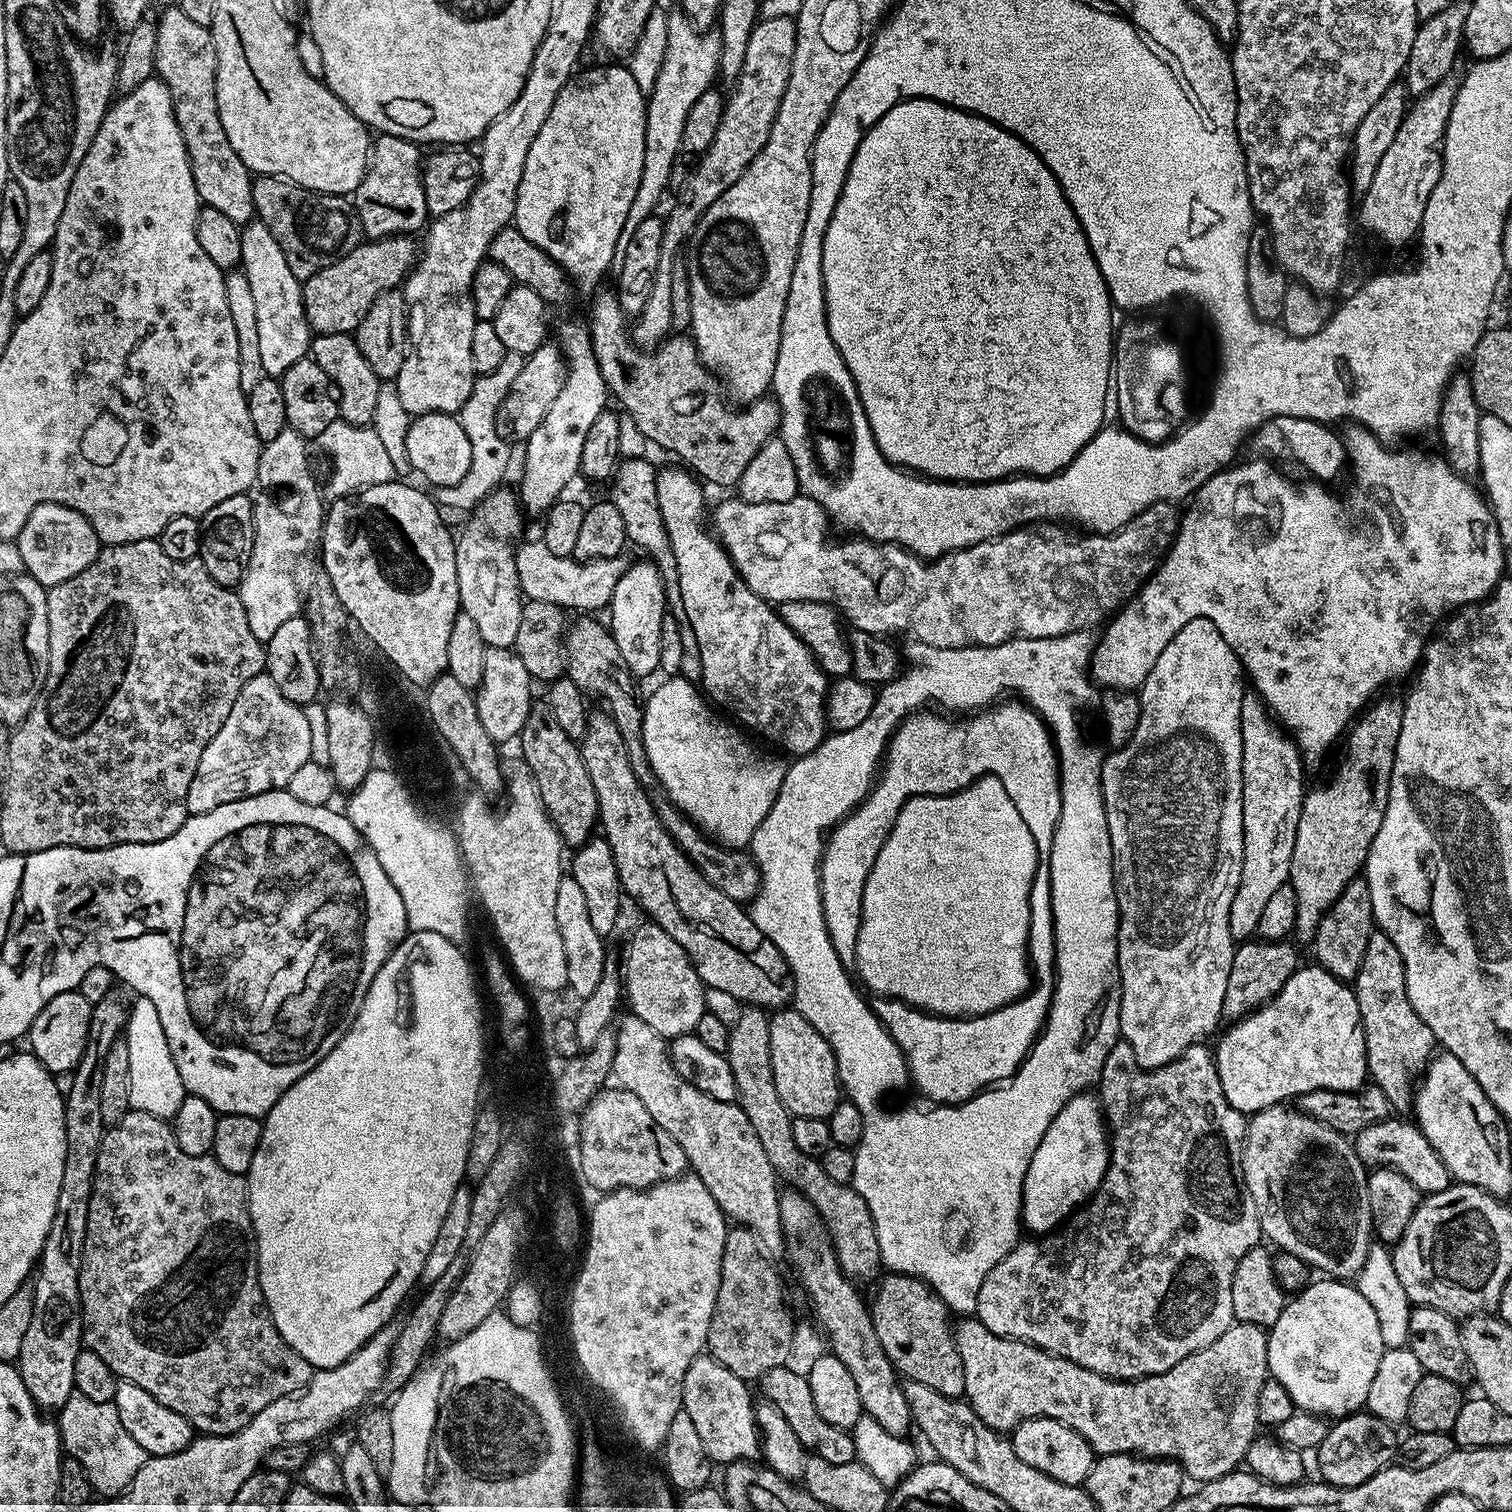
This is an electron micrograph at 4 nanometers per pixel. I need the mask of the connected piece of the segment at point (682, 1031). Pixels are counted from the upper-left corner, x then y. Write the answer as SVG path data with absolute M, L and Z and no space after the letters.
M643 922L632 932L628 957L622 960L622 979L626 989L626 1004L631 1015L642 1018L646 1026L658 1030L665 1038L686 1036L697 1031L700 1019L705 1019L704 989L686 950L662 930L662 926Z

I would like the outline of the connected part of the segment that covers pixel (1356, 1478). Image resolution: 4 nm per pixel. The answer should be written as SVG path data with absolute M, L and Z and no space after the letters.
M1367 1410L1337 1419L1329 1427L1326 1438L1322 1438L1319 1448L1314 1452L1316 1464L1320 1467L1319 1479L1323 1483L1333 1484L1339 1488L1353 1488L1366 1482L1393 1463L1398 1452L1396 1432L1397 1429L1393 1425L1373 1416Z

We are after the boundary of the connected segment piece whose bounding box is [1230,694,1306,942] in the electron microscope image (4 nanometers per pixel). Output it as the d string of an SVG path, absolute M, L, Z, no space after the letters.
M1245 695L1240 715L1242 726L1242 826L1244 827L1244 861L1240 867L1238 890L1230 902L1230 934L1233 941L1243 942L1256 936L1262 910L1278 886L1288 883L1288 871L1294 854L1294 834L1300 807L1306 795L1304 788L1305 761L1296 741L1273 717L1255 695Z

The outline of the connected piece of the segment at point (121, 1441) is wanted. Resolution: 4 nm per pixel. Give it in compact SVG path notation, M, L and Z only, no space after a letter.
M74 1394L66 1406L59 1409L58 1427L63 1451L82 1462L92 1483L93 1493L101 1497L119 1496L134 1474L138 1474L138 1470L142 1470L142 1466L150 1459L142 1446L130 1438L126 1426L122 1426L115 1403L90 1402L90 1398Z

